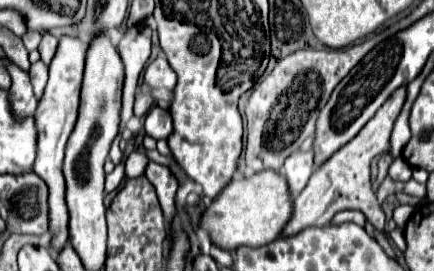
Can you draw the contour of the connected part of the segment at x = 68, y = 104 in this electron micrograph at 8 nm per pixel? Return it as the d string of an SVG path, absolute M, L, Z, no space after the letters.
M64 36L60 40L56 56L50 64L50 80L46 84L46 92L42 94L42 100L38 102L38 110L34 114L34 124L38 128L38 152L34 160L34 172L48 184L48 190L50 190L50 230L54 234L52 238L54 252L58 252L68 240L68 210L64 202L66 186L62 176L62 160L64 160L66 140L78 118L78 92L82 86L86 48L88 44L80 38Z

